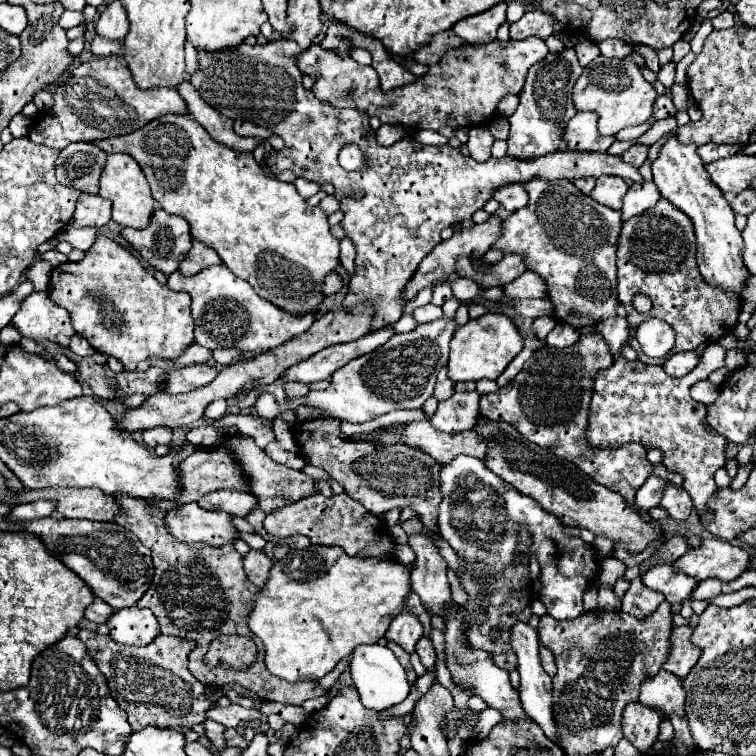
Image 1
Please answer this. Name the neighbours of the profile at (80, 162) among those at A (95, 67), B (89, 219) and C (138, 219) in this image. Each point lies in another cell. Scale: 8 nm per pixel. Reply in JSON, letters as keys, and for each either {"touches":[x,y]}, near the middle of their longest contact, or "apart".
{"A":{"touches":[77,141]},"B":{"touches":[89,193]},"C":{"touches":[100,174]}}

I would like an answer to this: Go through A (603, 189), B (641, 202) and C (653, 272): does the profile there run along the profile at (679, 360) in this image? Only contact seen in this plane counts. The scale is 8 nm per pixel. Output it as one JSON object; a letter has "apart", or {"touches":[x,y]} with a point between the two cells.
{"A":"apart","B":"apart","C":{"touches":[676,353]}}

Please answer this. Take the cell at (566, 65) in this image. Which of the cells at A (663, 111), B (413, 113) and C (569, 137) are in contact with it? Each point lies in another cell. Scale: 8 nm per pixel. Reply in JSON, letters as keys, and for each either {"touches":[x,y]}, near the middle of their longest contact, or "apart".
{"A":"apart","B":{"touches":[529,70]},"C":{"touches":[563,130]}}

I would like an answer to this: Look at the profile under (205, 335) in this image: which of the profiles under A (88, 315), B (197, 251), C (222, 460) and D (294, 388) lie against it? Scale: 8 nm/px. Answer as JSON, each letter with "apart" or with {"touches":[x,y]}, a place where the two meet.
{"A":{"touches":[190,308]},"B":{"touches":[198,271]},"C":"apart","D":"apart"}

